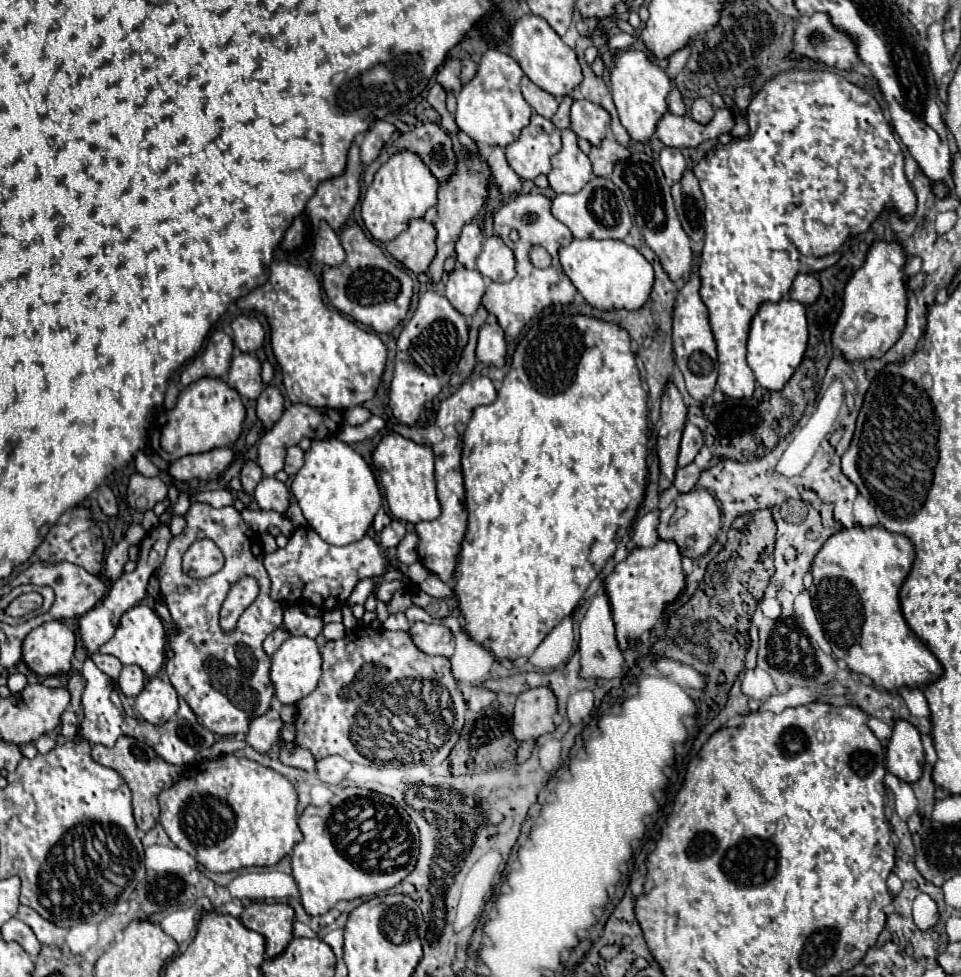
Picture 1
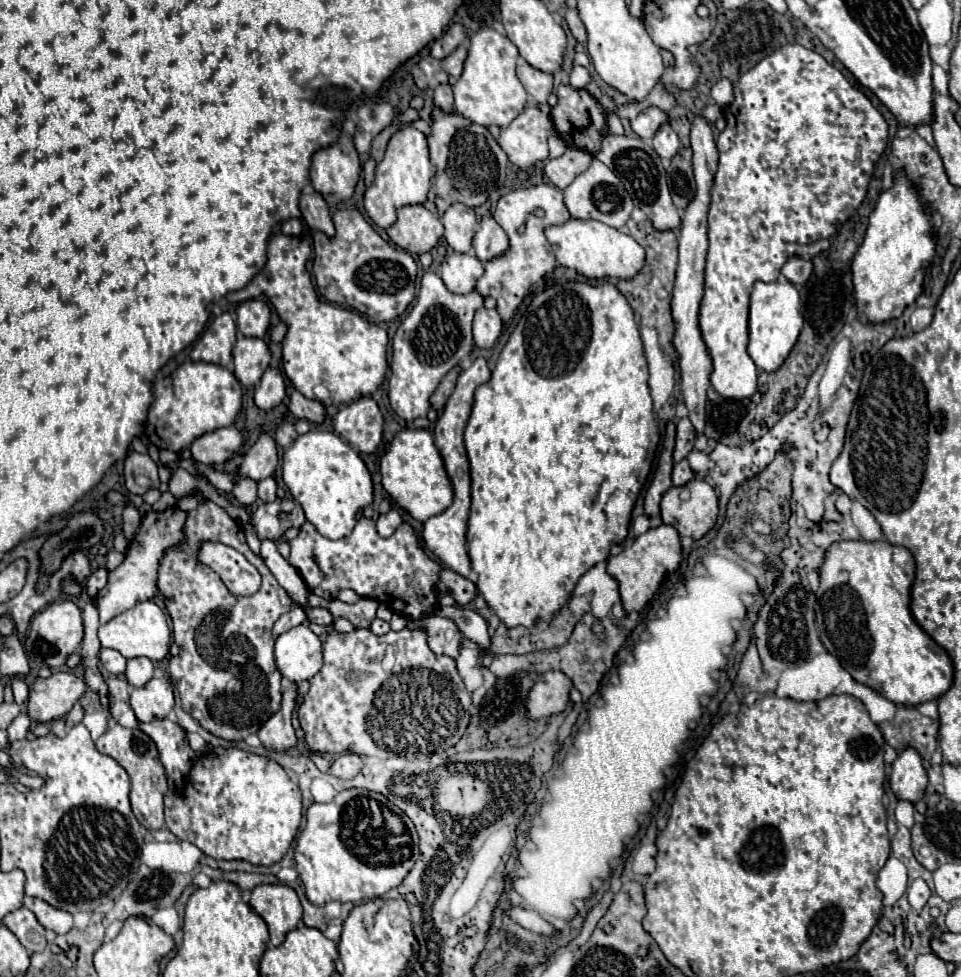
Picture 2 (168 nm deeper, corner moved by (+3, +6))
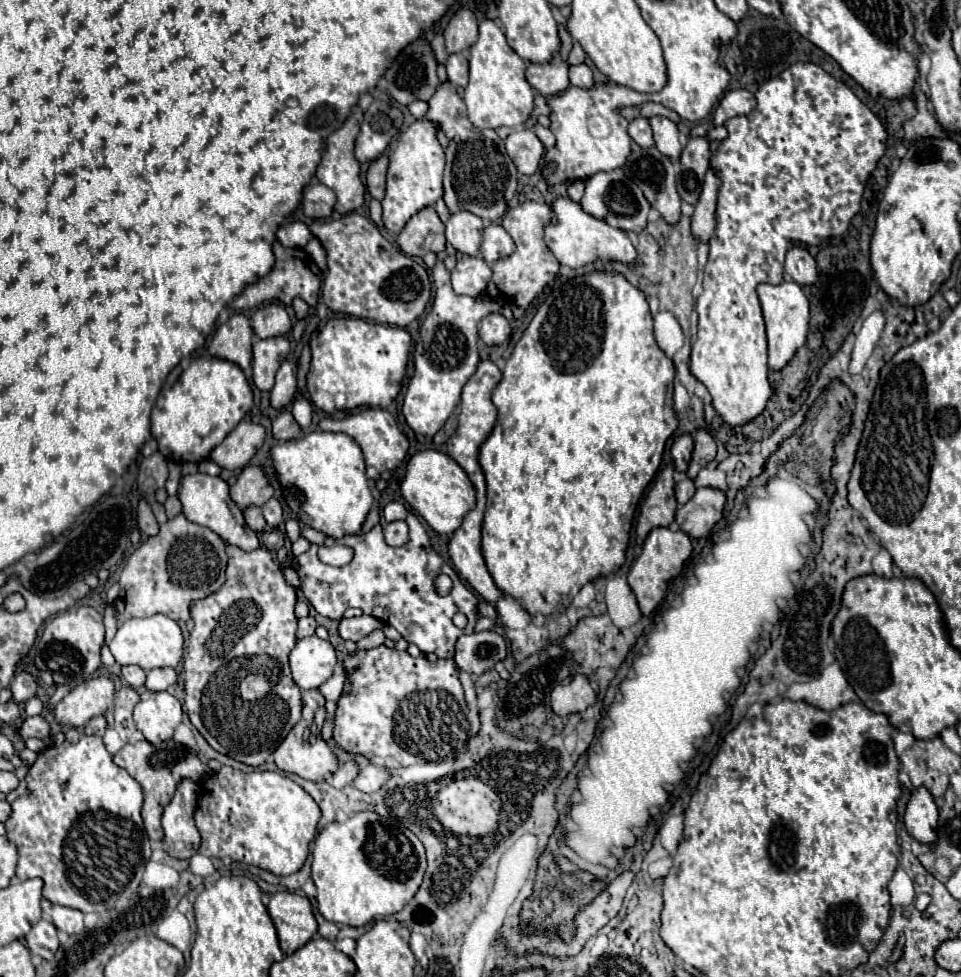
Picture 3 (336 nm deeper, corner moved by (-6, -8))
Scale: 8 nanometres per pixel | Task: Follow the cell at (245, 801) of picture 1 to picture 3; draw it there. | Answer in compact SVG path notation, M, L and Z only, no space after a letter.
M223 766L217 774L213 774L203 786L197 800L195 824L203 836L203 844L199 848L201 854L225 858L231 856L235 862L253 864L263 870L269 870L279 876L287 876L297 872L309 854L309 844L315 838L317 822L321 818L321 810L317 802L293 780L279 772L251 772L245 774L231 766Z

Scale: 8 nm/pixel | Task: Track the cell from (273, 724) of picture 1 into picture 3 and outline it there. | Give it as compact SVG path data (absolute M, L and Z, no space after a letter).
M305 690L303 692L303 716L301 720L293 726L293 730L287 734L287 738L281 742L281 746L275 750L275 764L279 770L285 770L285 772L291 772L291 774L297 774L305 780L311 780L311 782L323 782L329 774L333 774L337 770L337 756L335 756L335 748L325 742L323 738L317 738L315 744L307 744L305 742L305 730L313 724L313 718L315 718L315 712L317 708L325 706L325 698L321 696L319 690Z

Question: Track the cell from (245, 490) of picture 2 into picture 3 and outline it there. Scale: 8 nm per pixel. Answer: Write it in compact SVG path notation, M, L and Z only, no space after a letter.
M251 506L251 508L247 508L247 510L243 512L243 516L245 516L245 522L247 522L247 526L249 526L253 532L261 534L261 532L267 528L267 522L263 522L261 508L257 508L257 506Z

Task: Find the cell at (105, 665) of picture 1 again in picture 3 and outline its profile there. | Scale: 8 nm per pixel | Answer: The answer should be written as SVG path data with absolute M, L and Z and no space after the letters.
M123 666L121 668L121 678L133 686L133 688L141 688L145 684L145 670L141 666Z

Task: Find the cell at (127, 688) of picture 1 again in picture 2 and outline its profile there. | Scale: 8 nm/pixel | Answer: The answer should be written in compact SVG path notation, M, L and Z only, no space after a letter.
M132 658L126 664L124 676L126 676L128 684L144 686L154 676L154 664L152 664L152 660L146 660L146 658Z

